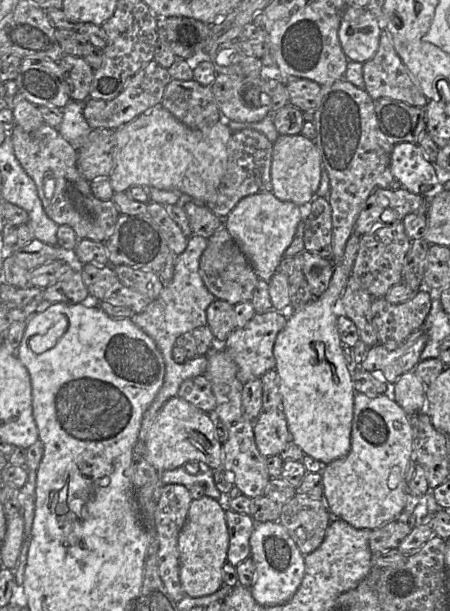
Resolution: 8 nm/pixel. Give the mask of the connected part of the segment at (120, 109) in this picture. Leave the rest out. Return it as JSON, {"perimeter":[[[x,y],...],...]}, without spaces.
{"perimeter":[[[154,59],[146,63],[125,83],[122,91],[111,100],[88,98],[83,103],[83,115],[91,129],[117,129],[161,103],[167,84],[172,77],[167,68],[159,65]]]}

